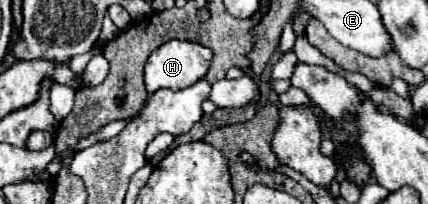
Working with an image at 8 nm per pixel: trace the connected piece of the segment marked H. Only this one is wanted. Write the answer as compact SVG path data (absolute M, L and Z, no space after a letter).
M174 39L174 41L160 45L158 49L152 51L152 55L148 57L146 67L144 67L144 85L146 85L148 95L152 95L158 89L180 91L180 89L194 85L198 79L202 79L206 75L206 71L210 67L210 59L212 59L212 51L198 43Z

